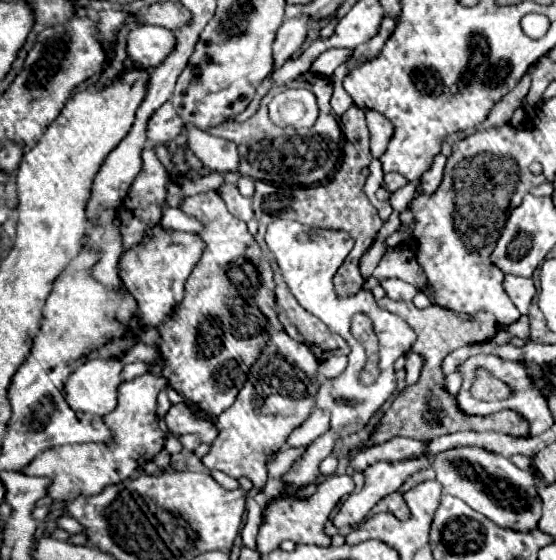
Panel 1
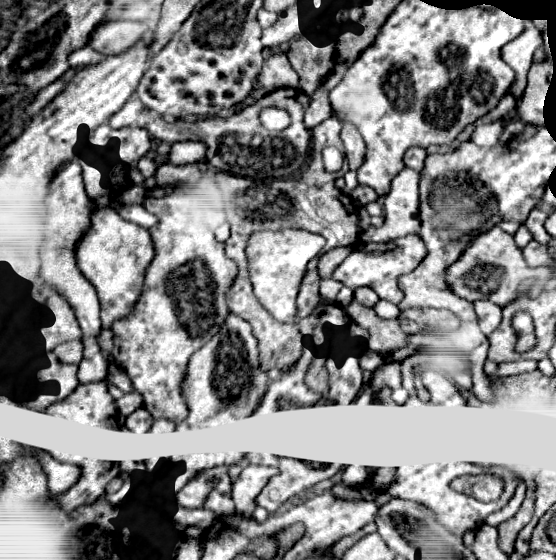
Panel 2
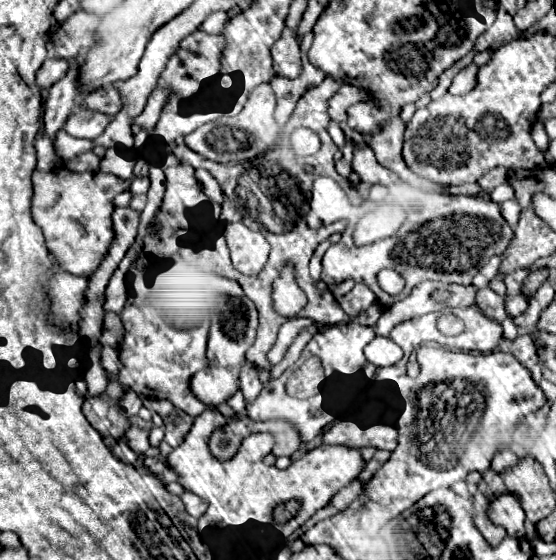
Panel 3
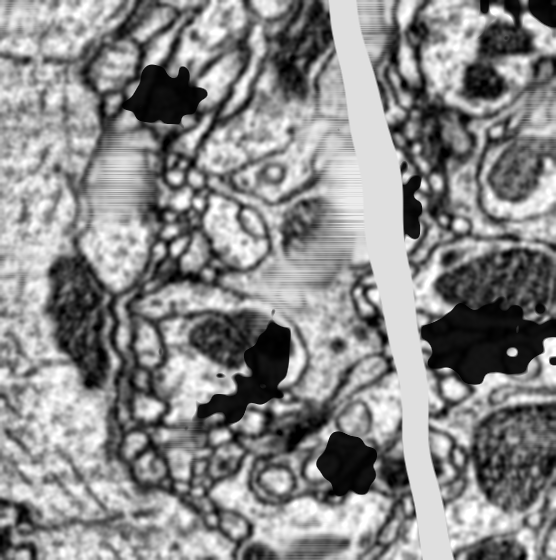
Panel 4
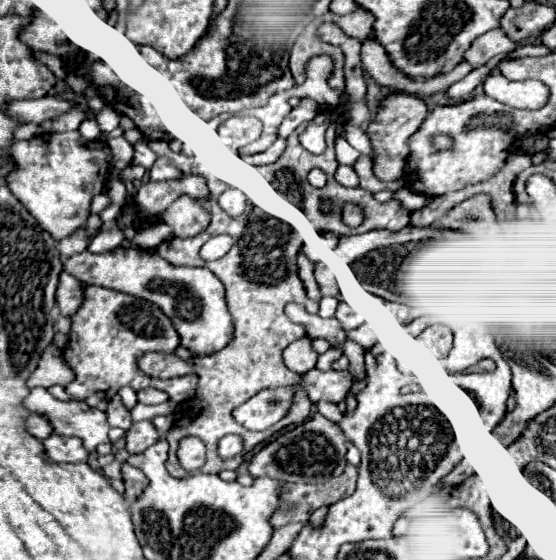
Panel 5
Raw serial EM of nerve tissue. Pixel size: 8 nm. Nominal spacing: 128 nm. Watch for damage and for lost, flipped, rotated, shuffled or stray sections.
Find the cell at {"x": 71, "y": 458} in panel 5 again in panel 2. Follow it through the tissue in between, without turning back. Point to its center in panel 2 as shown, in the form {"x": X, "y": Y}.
{"x": 68, "y": 214}

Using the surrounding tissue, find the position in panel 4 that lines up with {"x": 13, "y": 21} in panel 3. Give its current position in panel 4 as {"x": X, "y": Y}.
{"x": 66, "y": 54}

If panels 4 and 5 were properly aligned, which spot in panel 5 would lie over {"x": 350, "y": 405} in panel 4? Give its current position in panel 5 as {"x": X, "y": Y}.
{"x": 275, "y": 385}

